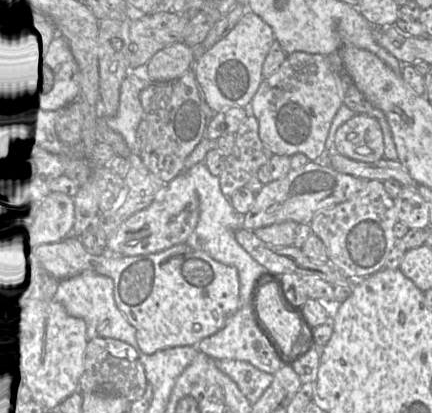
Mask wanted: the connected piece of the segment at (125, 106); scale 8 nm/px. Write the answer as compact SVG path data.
M131 74L123 79L119 90L119 105L116 114L105 119L106 125L119 133L132 153L139 155L136 130L143 119L139 94L150 82Z

